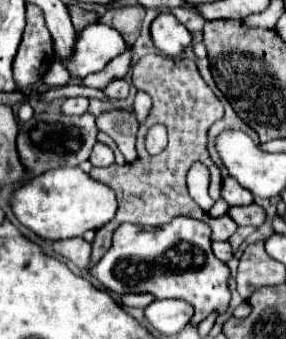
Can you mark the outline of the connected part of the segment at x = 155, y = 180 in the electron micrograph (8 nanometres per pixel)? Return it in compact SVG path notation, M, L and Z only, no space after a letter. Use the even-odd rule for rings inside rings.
M146 55L142 57L134 69L132 69L132 83L136 89L142 89L150 93L152 109L142 123L138 131L138 157L132 163L124 165L108 165L108 167L94 167L90 175L98 181L104 181L108 187L114 189L118 197L118 213L116 217L98 229L96 239L92 241L92 261L88 267L92 267L96 261L102 259L102 255L112 247L112 235L118 225L130 221L136 225L144 227L156 227L168 223L176 215L192 215L200 217L212 227L212 241L228 241L238 225L226 215L222 217L212 217L206 211L200 209L200 205L190 197L188 187L186 187L186 173L194 161L202 161L210 167L210 195L218 197L220 195L220 185L222 185L222 175L220 167L212 161L206 145L208 145L208 129L216 119L222 119L224 107L220 99L212 93L212 89L204 83L202 75L198 73L198 67L192 59L172 59L172 57L162 57L162 55ZM162 123L168 129L168 147L152 157L148 155L144 147L144 135L146 131L154 125Z

